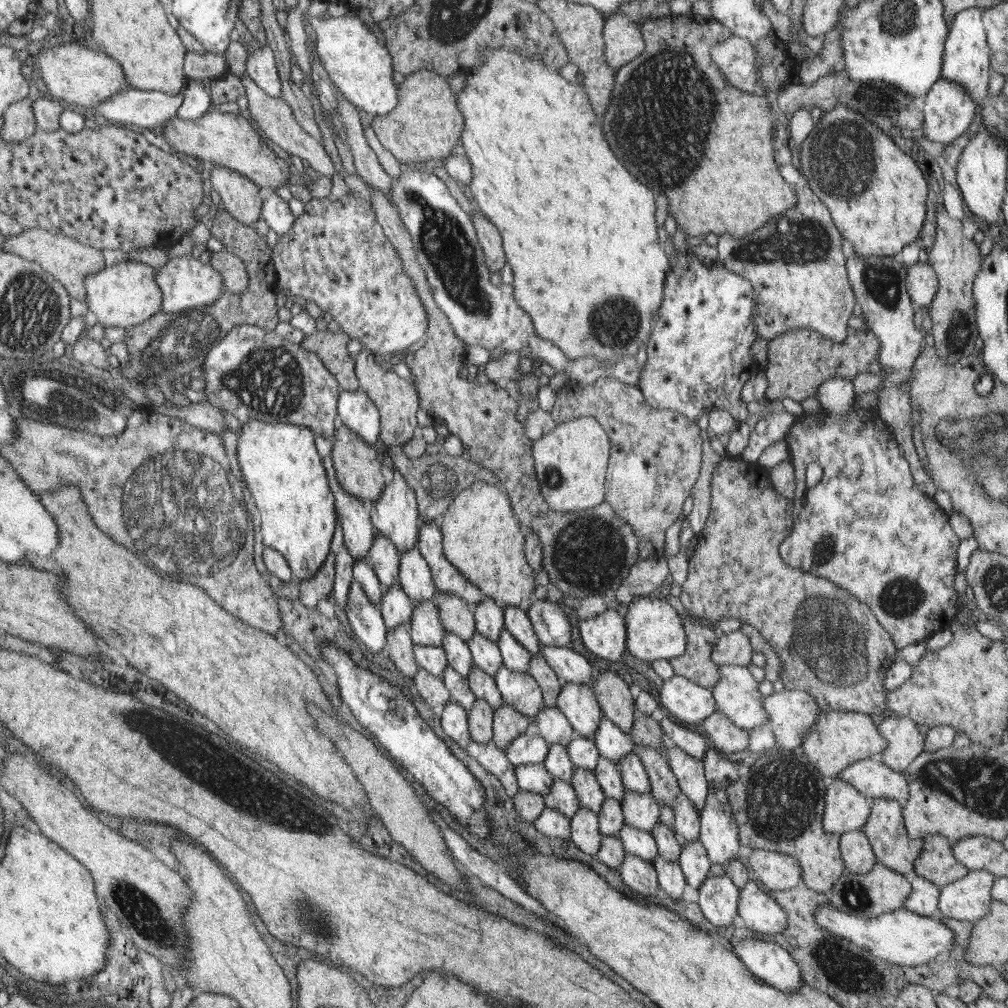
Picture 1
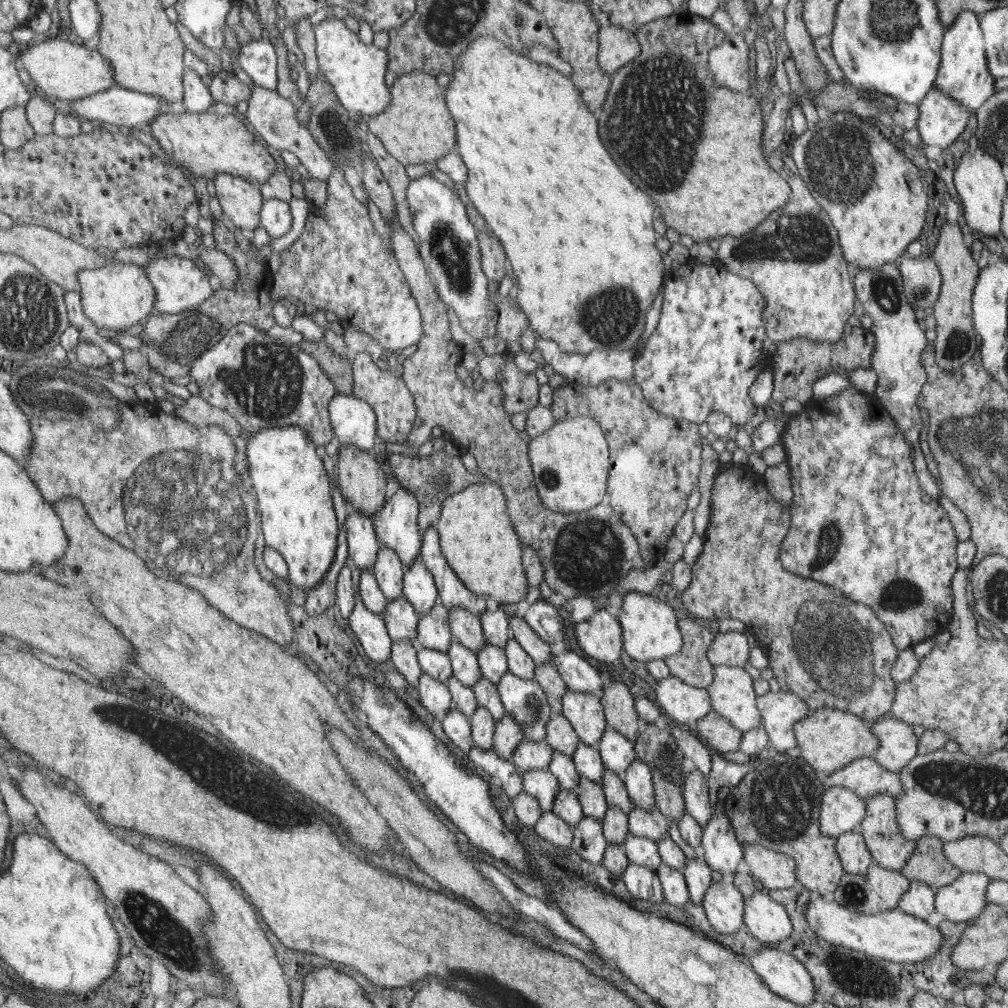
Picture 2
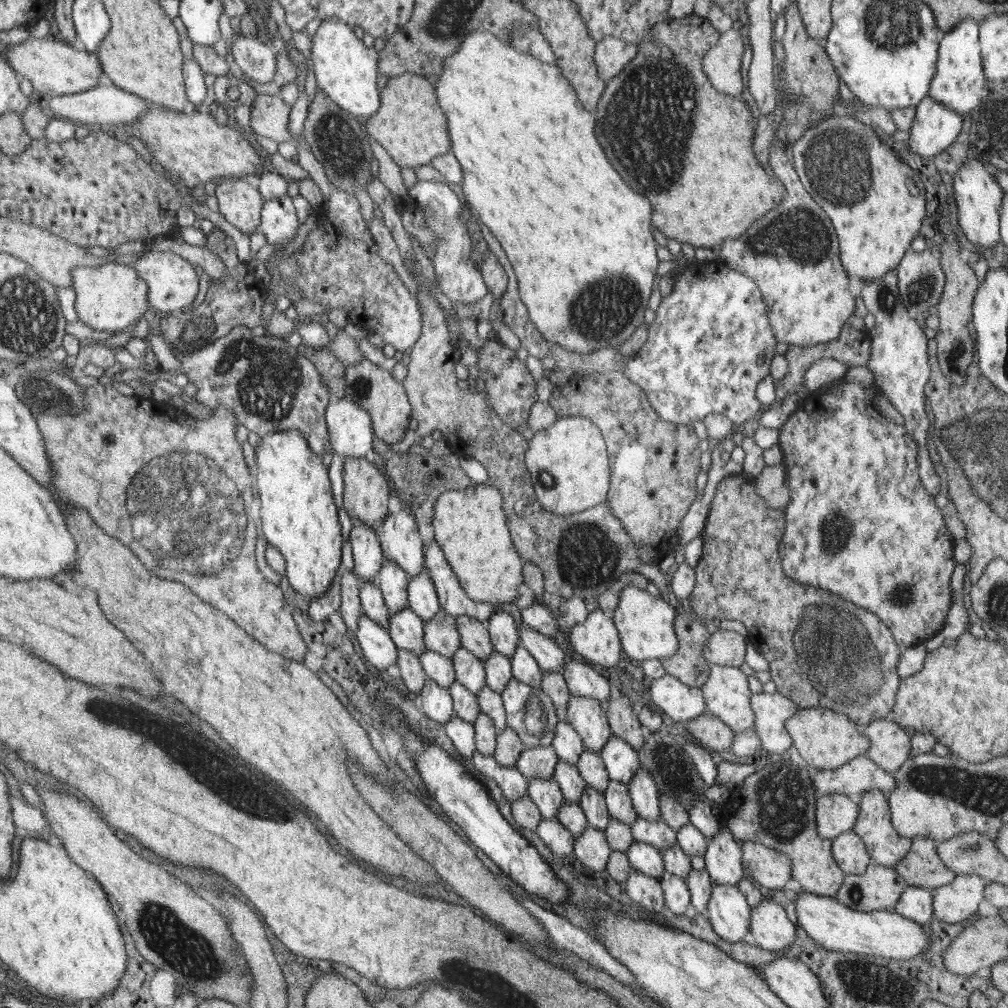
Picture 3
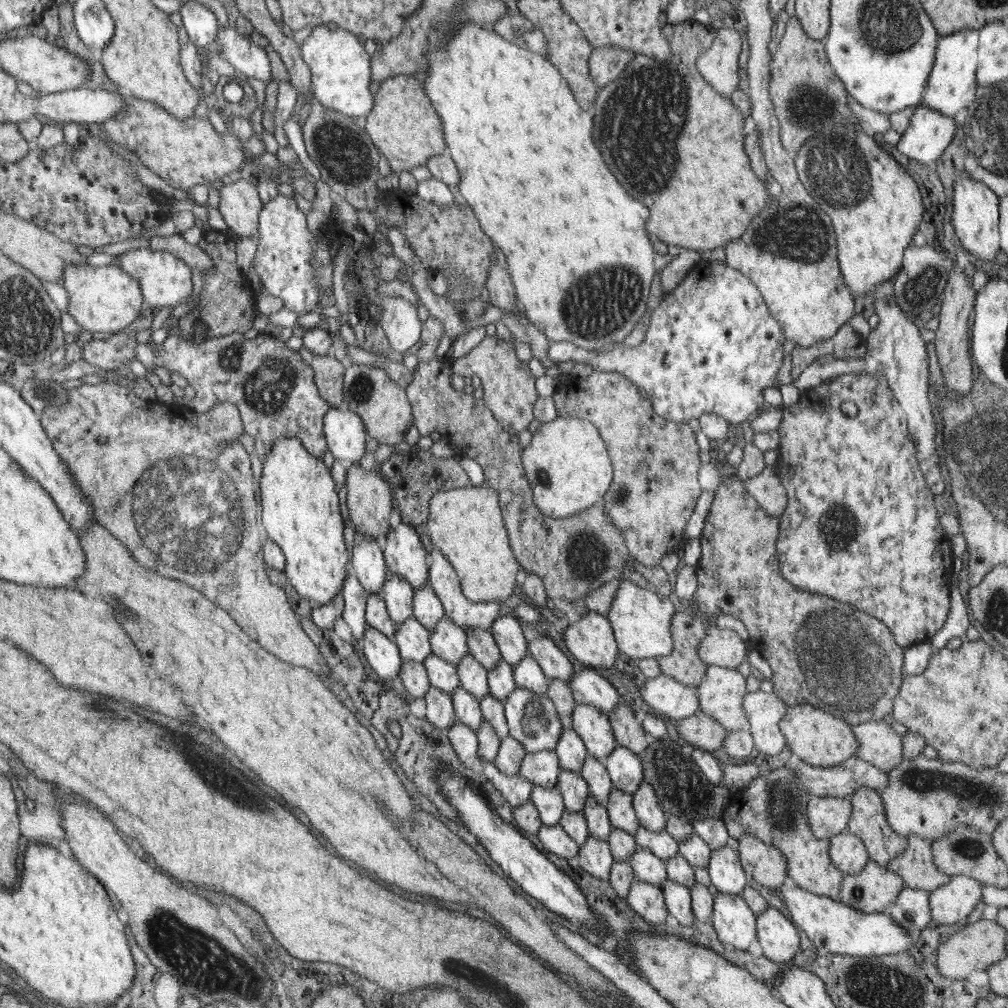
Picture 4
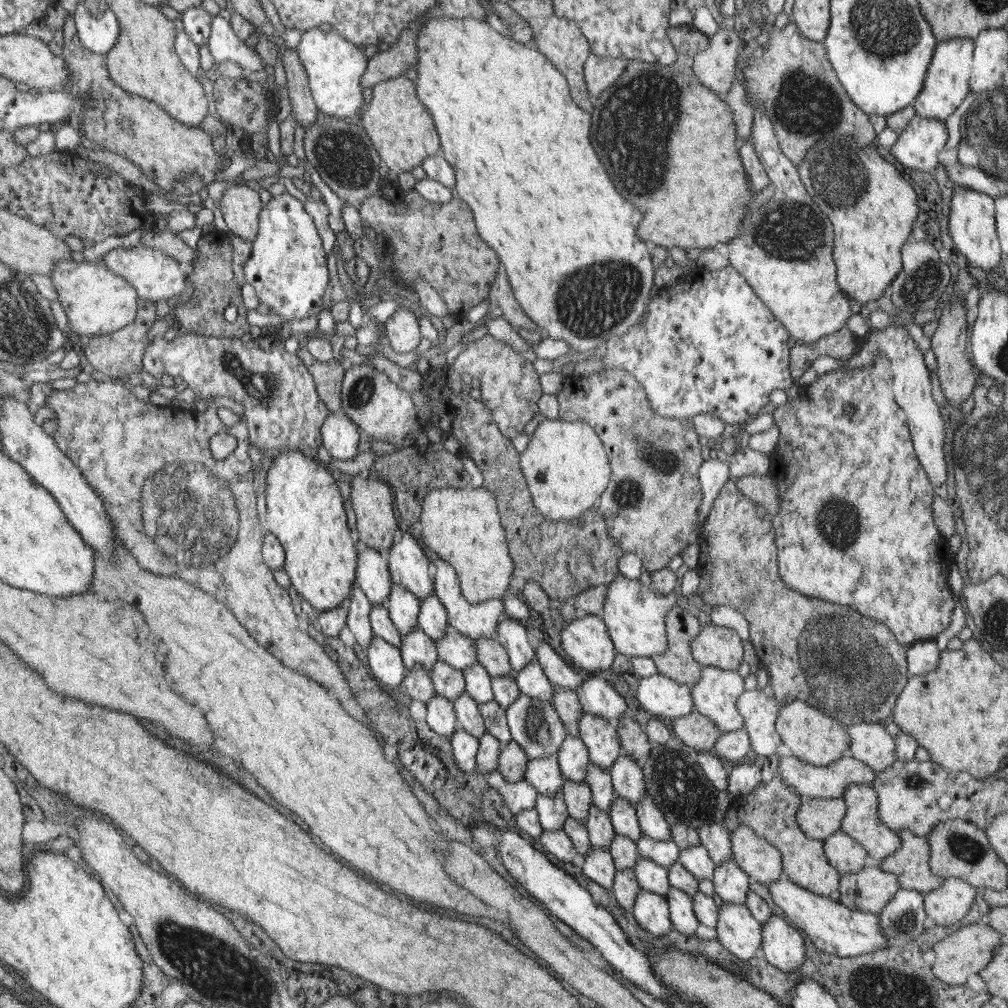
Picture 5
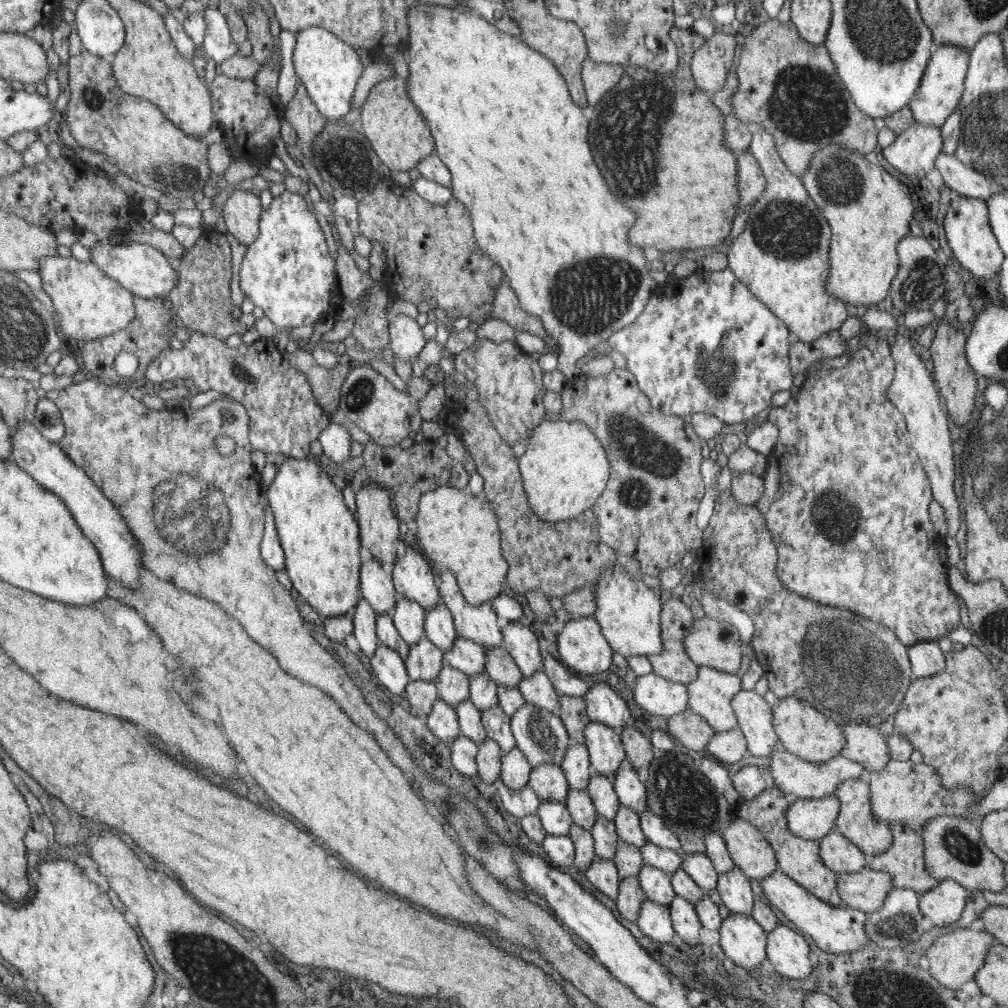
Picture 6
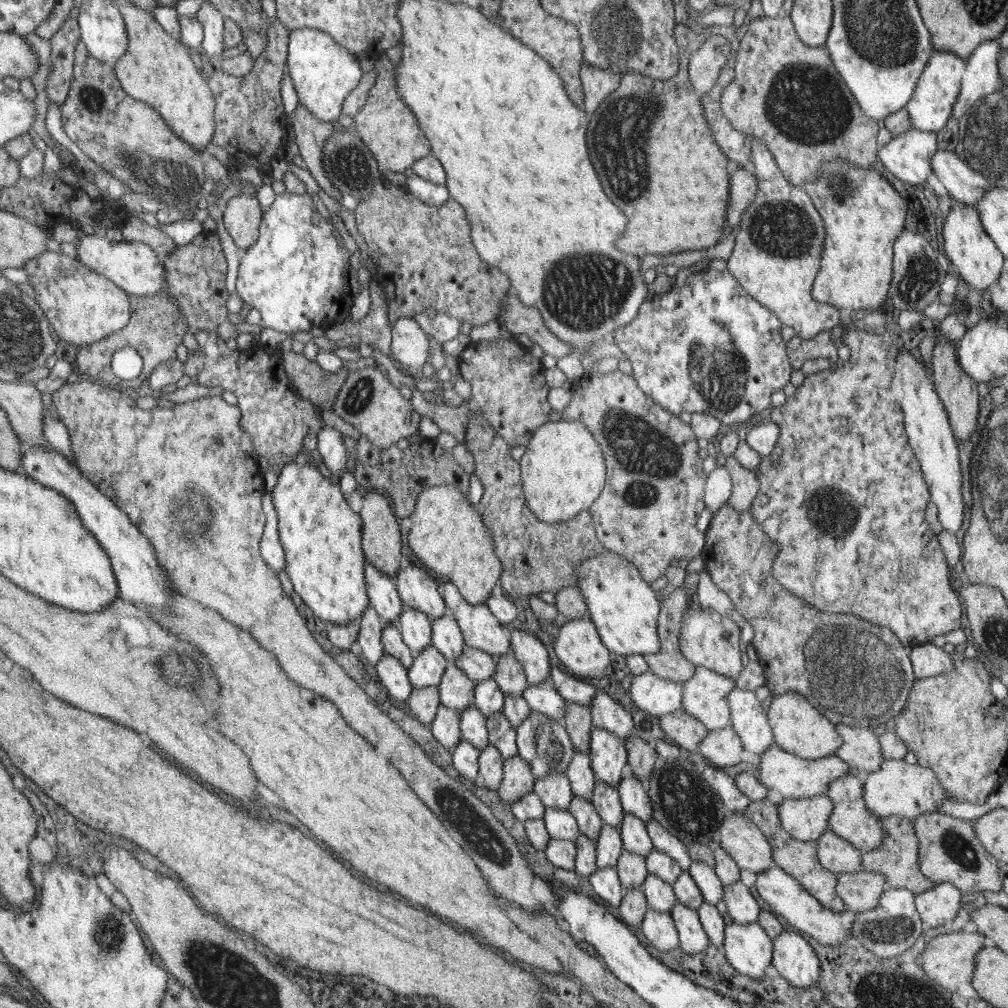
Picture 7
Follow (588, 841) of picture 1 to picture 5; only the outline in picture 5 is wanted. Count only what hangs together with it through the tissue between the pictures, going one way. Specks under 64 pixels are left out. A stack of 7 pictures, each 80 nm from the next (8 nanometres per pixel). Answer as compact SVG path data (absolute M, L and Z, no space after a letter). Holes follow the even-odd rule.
M592 847L587 852L581 867L588 878L612 892L614 875L617 869L613 863L610 851L602 847Z

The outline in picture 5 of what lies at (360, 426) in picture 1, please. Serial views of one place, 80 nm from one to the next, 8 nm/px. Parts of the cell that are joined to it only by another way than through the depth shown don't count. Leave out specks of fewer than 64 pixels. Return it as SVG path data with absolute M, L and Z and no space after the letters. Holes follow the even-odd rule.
M331 412L323 424L323 445L332 458L352 460L359 454L358 425L344 412Z

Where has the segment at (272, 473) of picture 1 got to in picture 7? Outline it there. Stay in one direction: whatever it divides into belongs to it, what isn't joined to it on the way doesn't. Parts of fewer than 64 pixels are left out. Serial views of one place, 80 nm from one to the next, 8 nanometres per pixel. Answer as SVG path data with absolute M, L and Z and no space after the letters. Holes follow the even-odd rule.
M291 459L278 475L278 483L271 495L279 517L280 543L286 550L284 569L294 585L294 591L314 615L329 625L347 625L359 620L366 607L370 607L364 586L364 552L360 546L360 524L363 522L360 522L360 516L352 512L352 508L346 504L340 486L324 478L316 467L299 459Z

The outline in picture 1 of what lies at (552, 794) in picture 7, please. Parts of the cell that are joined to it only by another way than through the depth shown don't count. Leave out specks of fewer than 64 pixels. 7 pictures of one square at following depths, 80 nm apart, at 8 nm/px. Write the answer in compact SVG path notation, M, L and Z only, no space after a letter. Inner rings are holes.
M534 729L526 730L510 742L505 748L508 760L514 765L519 764L543 764L549 743Z

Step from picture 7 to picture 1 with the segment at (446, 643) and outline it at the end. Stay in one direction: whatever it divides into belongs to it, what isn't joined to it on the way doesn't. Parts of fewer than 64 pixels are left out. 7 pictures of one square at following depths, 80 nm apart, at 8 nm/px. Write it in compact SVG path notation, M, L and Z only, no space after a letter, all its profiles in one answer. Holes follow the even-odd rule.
M418 548L400 554L399 583L414 604L432 601L436 594L430 567Z

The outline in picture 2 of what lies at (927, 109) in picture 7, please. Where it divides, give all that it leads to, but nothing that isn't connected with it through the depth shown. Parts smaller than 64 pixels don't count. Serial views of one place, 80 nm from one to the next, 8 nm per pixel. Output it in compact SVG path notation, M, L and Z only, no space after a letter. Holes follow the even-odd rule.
M972 11L961 12L956 20L944 31L938 75L934 87L951 96L969 111L979 110L995 95L994 78L988 72L984 35L979 15Z

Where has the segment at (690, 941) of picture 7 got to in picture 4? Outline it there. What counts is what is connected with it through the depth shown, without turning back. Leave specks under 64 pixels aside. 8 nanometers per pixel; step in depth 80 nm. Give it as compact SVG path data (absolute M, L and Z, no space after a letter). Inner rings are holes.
M667 878L661 886L669 913L684 926L694 926L691 909L691 890L679 882Z

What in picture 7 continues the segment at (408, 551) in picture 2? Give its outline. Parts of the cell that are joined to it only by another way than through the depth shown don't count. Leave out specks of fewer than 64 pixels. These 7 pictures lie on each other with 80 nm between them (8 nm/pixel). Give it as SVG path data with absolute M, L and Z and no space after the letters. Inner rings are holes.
M406 561L404 568L399 568L396 575L396 589L403 599L403 604L420 609L433 621L446 614L444 600L436 590L438 584L424 567L416 566L414 562Z

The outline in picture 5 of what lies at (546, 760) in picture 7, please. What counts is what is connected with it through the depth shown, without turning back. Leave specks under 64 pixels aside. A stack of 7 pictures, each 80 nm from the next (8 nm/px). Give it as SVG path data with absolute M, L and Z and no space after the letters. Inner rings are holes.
M520 693L518 698L505 710L511 738L526 753L528 760L556 753L567 732L553 703Z

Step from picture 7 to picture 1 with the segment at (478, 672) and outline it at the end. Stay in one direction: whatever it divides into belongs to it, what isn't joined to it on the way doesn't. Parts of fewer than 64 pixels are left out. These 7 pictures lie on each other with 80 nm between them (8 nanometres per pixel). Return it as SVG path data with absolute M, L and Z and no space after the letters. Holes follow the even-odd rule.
M432 601L413 604L412 616L408 624L413 644L422 646L441 646L445 627L436 612Z

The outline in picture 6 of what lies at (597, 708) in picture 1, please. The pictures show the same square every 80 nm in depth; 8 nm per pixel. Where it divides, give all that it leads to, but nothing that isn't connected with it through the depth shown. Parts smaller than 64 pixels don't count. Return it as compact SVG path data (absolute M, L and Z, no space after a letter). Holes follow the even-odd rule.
M594 721L588 722L584 736L592 771L608 778L616 776L618 766L624 760L624 748L620 736L612 732L608 725Z

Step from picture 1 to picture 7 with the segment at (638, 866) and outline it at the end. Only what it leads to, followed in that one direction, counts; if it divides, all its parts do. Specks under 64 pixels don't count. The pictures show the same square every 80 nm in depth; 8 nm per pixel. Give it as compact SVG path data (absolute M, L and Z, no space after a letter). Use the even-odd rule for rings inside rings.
M650 906L646 909L646 914L637 931L642 932L649 940L650 949L654 953L672 950L679 944L671 913L658 912Z

